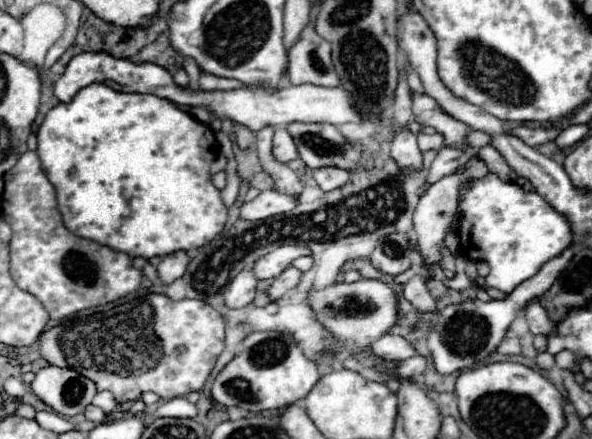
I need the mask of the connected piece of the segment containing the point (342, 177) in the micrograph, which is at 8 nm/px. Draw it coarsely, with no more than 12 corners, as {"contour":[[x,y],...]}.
{"contour":[[316,168],[312,176],[324,192],[348,182],[342,168]]}

